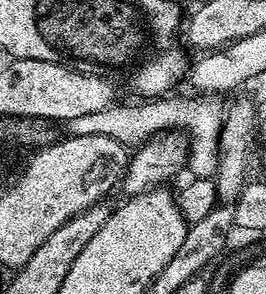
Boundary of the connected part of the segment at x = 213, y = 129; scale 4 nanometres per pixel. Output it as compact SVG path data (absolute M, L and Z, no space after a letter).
M196 94L193 100L168 100L172 98L156 98L151 102L140 102L137 108L123 108L120 102L113 103L112 107L104 110L94 110L92 114L81 114L78 118L70 118L66 122L68 136L105 136L114 138L125 146L139 146L153 134L159 134L165 130L183 130L190 141L191 167L196 167L201 177L208 178L214 172L214 160L218 151L220 139L220 122L222 119L222 100L216 94Z

